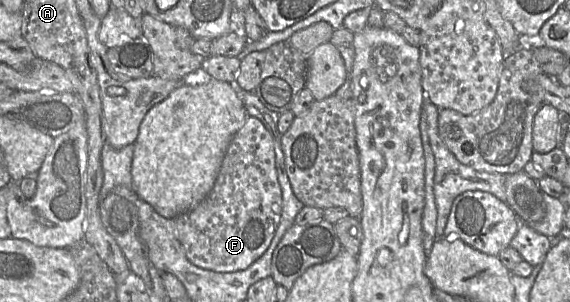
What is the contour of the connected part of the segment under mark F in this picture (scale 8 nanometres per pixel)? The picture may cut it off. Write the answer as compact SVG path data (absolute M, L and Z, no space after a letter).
M247 115L244 125L234 135L233 139L231 140L226 150L225 156L222 161L222 165L220 167L220 171L218 173L212 191L195 208L175 218L175 228L177 232L177 238L181 243L189 261L200 268L212 270L215 272L235 272L235 271L245 270L253 262L255 262L258 258L260 258L268 249L281 219L282 201L283 201L282 190L278 181L276 164L275 164L273 137L261 120L259 120L254 116Z

